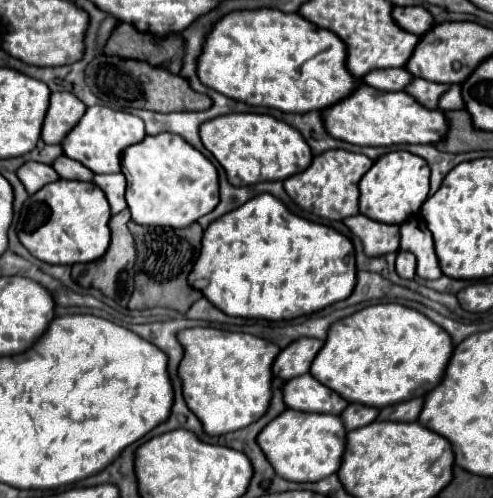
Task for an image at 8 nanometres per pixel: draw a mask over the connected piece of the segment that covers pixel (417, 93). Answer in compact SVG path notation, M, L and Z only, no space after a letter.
M415 78L415 80L411 80L409 86L405 86L405 92L411 94L421 106L425 106L429 110L435 110L437 108L437 100L439 100L441 92L445 92L445 88L449 88L449 86Z

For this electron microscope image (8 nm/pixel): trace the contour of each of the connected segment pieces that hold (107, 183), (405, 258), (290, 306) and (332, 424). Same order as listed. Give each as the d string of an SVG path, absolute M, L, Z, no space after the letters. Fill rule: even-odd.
M101 174L101 176L95 176L93 182L105 192L113 214L127 208L127 202L125 202L125 176L123 174Z
M399 250L397 252L397 274L401 278L413 278L415 276L415 256L411 252L405 252L405 250Z
M259 194L241 208L221 216L221 220L209 224L203 236L201 256L189 274L189 284L201 290L207 300L227 316L261 318L273 322L291 320L319 312L353 294L357 284L355 250L351 240L341 232L287 212L287 208L271 194Z
M285 410L263 428L257 442L281 478L291 482L317 482L339 470L345 454L345 436L347 430L339 416Z

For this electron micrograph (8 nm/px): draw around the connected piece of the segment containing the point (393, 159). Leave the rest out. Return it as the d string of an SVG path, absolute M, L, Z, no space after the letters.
M407 150L383 154L361 178L359 192L361 214L385 224L401 224L419 212L429 194L429 166L421 156L415 156Z

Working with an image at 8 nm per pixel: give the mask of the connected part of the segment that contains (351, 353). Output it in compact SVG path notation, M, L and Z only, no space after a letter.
M375 304L335 322L329 328L325 348L317 354L317 360L313 360L311 374L315 374L321 384L333 388L339 396L345 396L349 402L385 408L431 392L443 380L453 348L455 346L449 334L443 332L441 326L433 324L433 320L429 320L425 314L401 304Z

